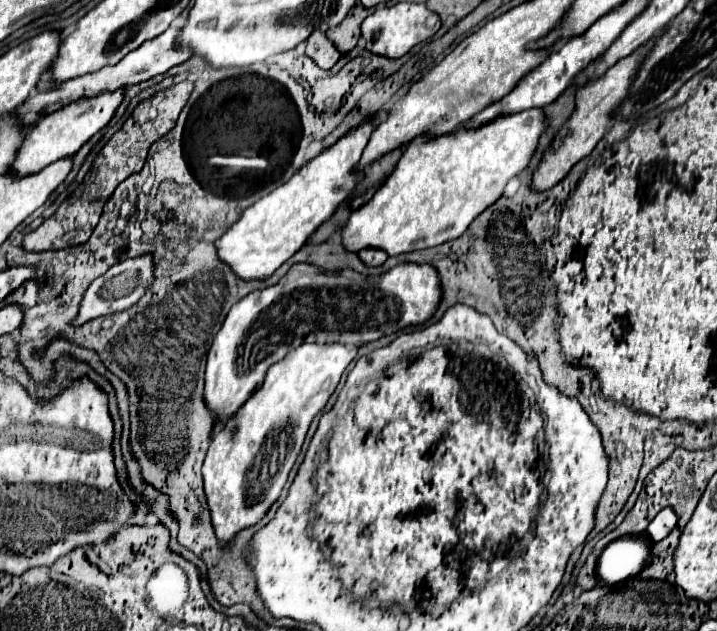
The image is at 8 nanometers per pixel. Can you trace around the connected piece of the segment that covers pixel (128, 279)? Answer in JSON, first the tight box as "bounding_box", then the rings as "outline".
{"bounding_box":[72,255,152,325],"outline":[[[142,255],[142,257],[134,257],[134,259],[126,259],[122,263],[116,263],[114,267],[110,267],[104,275],[100,275],[98,279],[94,279],[88,287],[88,291],[82,297],[80,309],[76,319],[72,321],[72,325],[84,325],[96,317],[106,317],[118,311],[124,311],[128,307],[132,307],[142,295],[144,289],[152,283],[152,257],[150,255]]]}

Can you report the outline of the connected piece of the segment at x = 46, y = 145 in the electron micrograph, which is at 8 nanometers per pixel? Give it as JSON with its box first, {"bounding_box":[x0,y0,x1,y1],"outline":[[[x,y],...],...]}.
{"bounding_box":[8,89,124,179],"outline":[[[118,89],[116,93],[102,93],[100,97],[92,97],[90,101],[76,101],[68,105],[68,109],[60,109],[56,113],[50,113],[48,117],[42,117],[40,125],[36,125],[36,129],[26,133],[22,145],[18,147],[16,161],[10,165],[8,173],[12,175],[16,173],[18,179],[28,177],[42,171],[46,165],[58,159],[66,159],[74,155],[94,133],[98,133],[112,119],[116,107],[122,101],[122,93],[124,89]]]}

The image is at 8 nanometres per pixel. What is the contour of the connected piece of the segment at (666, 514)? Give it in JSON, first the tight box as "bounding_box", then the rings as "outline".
{"bounding_box":[646,509,678,543],"outline":[[[662,509],[646,529],[646,537],[650,539],[650,543],[658,543],[668,537],[668,533],[676,527],[676,521],[678,519],[672,509]]]}

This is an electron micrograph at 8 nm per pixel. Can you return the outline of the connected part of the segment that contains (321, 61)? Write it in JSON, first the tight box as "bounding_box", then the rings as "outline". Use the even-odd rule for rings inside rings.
{"bounding_box":[306,31,342,69],"outline":[[[320,31],[312,33],[312,37],[308,37],[308,47],[306,47],[306,55],[320,67],[320,69],[332,69],[336,65],[336,61],[342,57],[342,53],[334,47],[334,43]]]}

